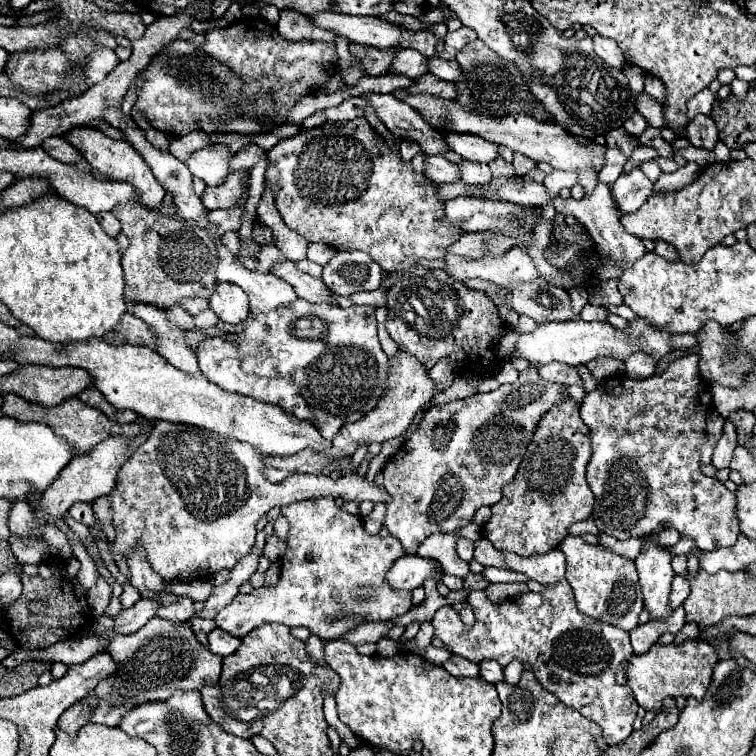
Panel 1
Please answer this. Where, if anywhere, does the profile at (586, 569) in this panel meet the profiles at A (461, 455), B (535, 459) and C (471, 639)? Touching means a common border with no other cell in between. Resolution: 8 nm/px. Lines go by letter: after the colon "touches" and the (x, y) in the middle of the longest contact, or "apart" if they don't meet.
A: apart
B: touches (562, 539)
C: touches (588, 615)

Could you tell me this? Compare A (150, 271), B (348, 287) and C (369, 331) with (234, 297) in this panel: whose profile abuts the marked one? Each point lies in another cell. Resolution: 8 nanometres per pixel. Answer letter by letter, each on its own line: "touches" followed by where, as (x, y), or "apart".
A: touches (213, 290)
B: apart
C: touches (245, 318)

